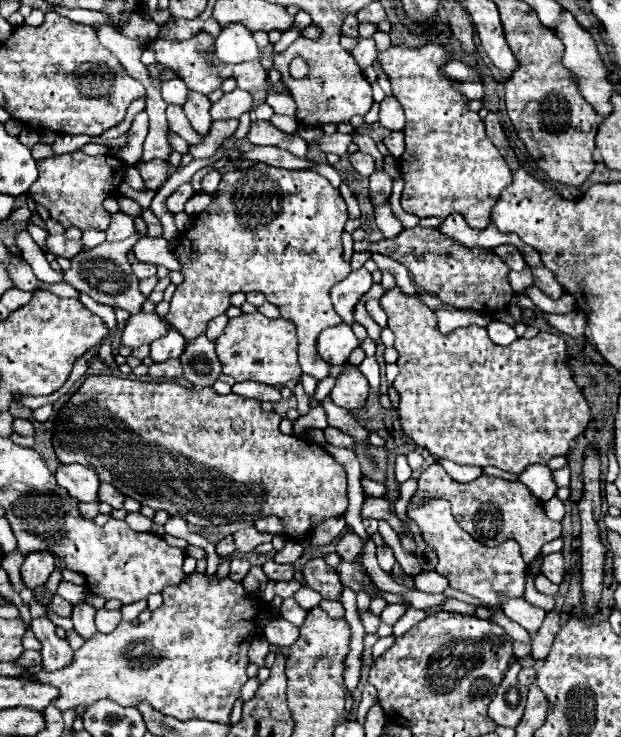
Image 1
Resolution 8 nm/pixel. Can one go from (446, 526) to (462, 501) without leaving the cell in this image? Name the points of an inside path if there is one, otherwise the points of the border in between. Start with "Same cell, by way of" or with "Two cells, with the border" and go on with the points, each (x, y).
Two cells, with the border (411, 501), (417, 505), (424, 505), (429, 502), (429, 499), (448, 500), (456, 522), (474, 540), (484, 544), (484, 546), (494, 547), (499, 545)

